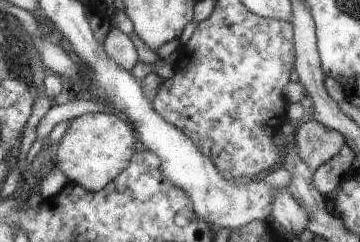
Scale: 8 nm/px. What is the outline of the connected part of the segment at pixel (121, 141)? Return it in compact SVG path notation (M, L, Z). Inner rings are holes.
M87 113L73 119L58 141L54 163L61 173L65 173L72 187L79 186L86 191L97 192L129 167L135 153L135 143L137 139L131 125L117 117L117 113Z

